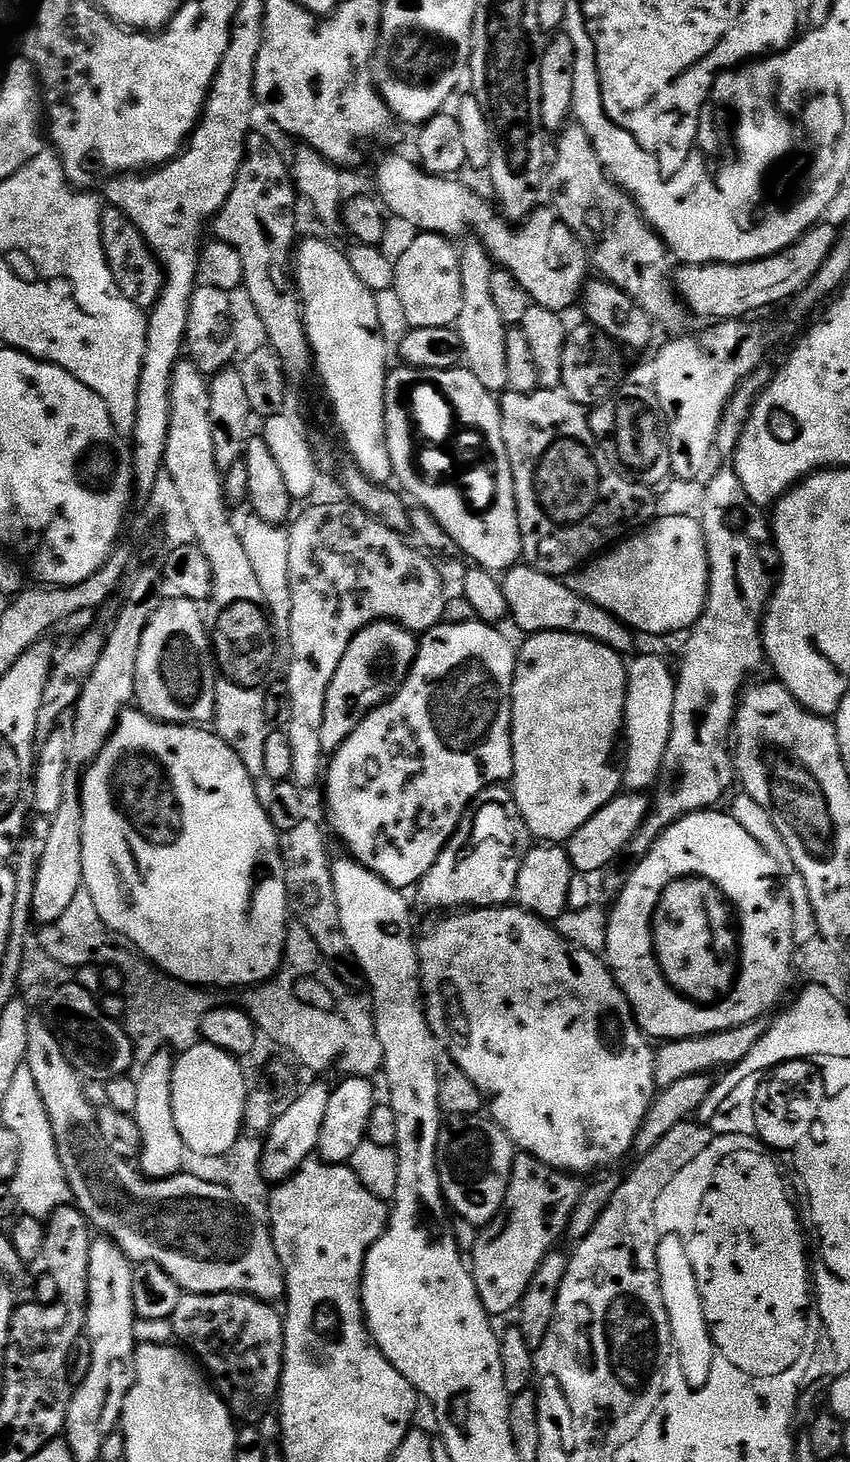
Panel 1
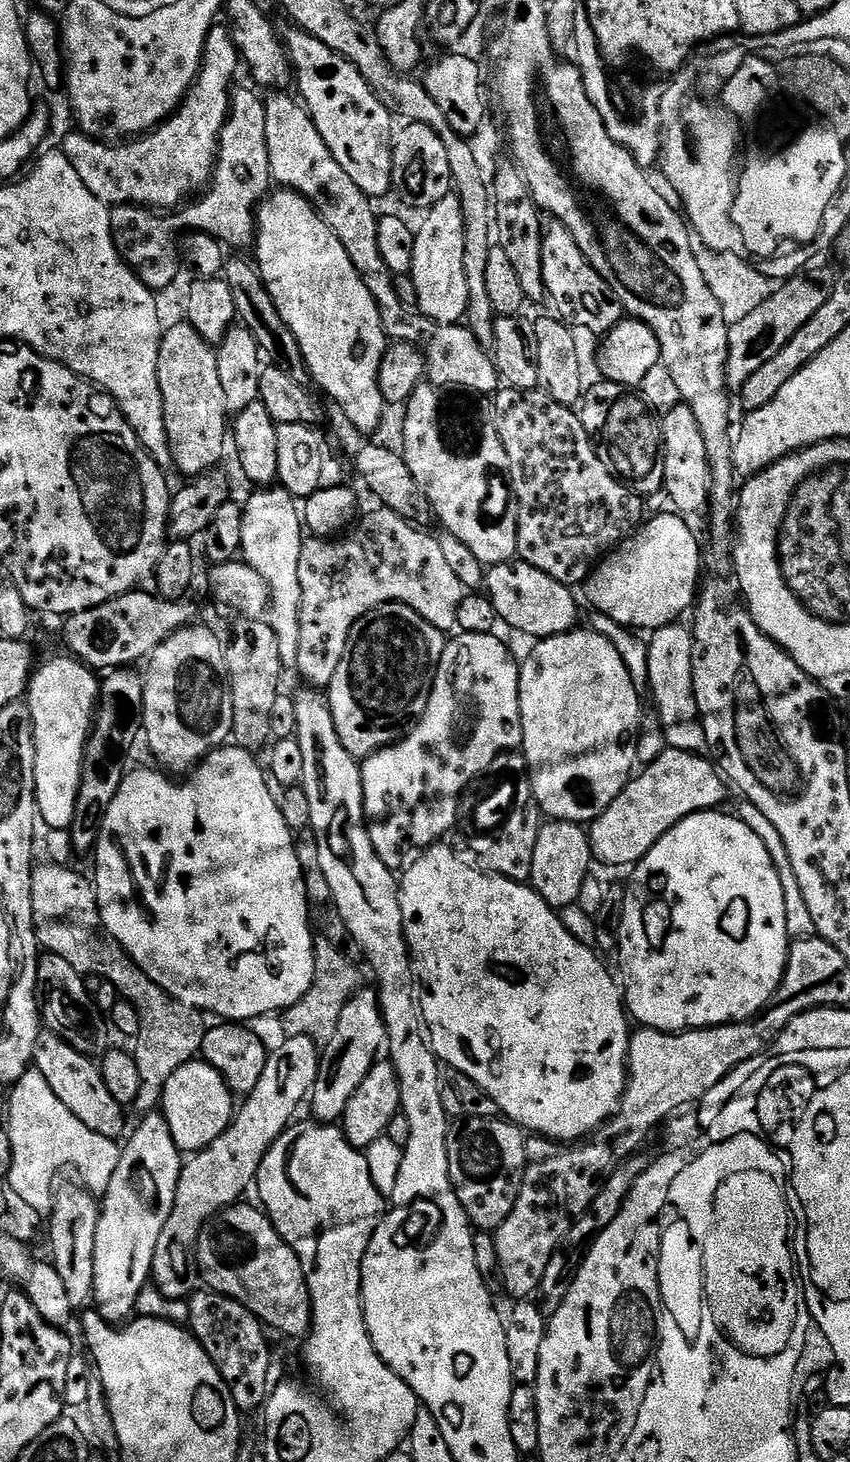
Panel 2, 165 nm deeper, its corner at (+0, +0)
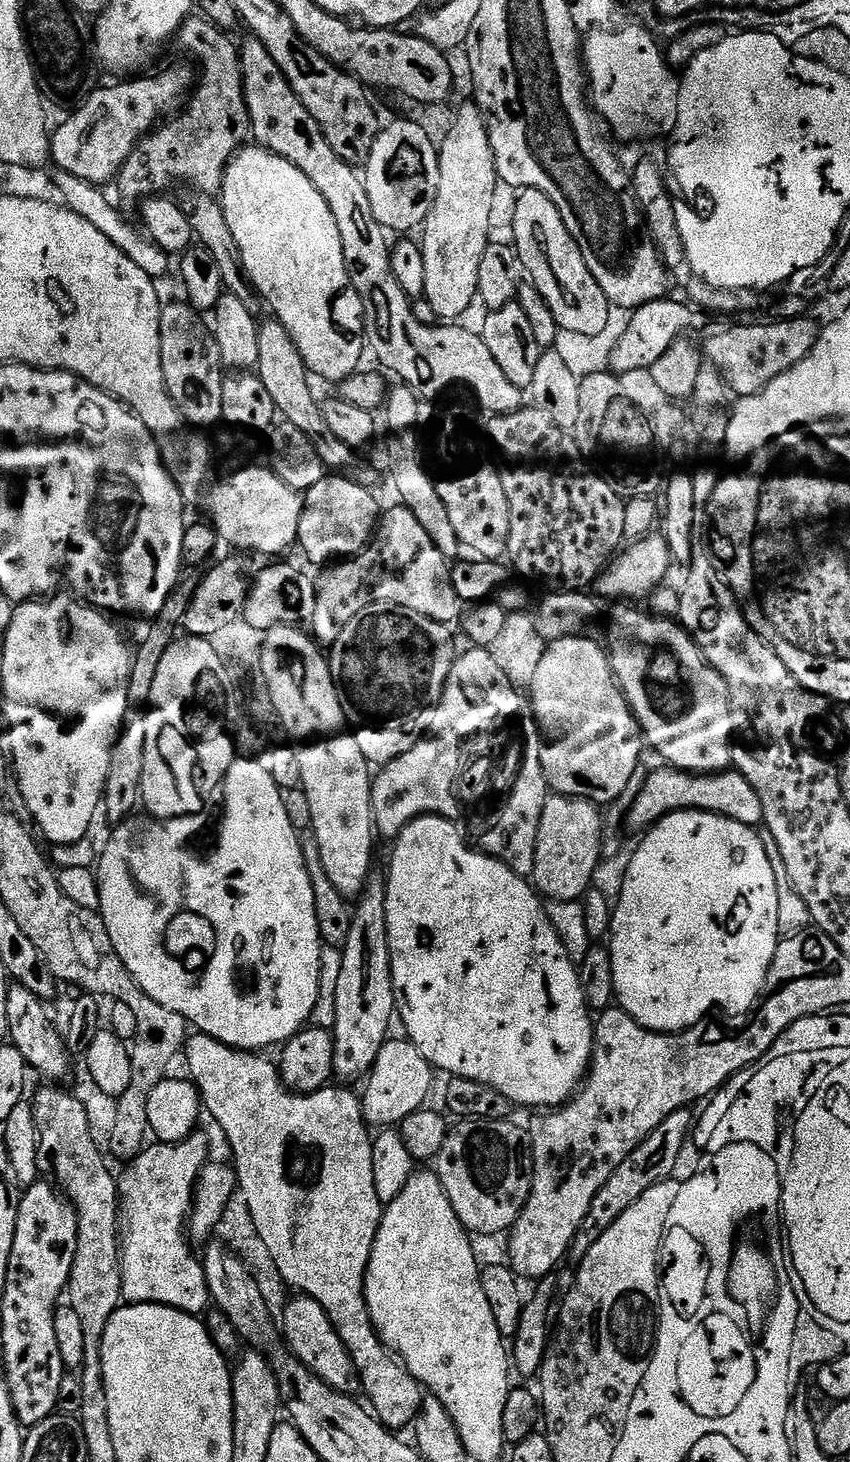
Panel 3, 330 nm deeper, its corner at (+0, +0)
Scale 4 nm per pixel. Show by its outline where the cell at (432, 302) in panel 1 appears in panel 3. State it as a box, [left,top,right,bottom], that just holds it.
[418,102,498,322]

